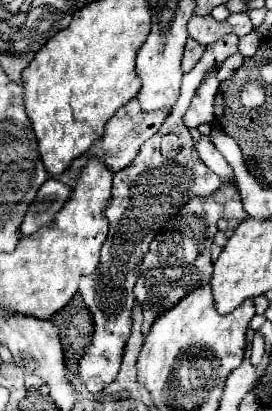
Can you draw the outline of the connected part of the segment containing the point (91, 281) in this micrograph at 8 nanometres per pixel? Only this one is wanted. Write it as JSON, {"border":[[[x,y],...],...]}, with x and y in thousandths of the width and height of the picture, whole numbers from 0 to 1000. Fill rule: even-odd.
{"border":[[[824,85],[794,105],[765,109],[743,144],[699,178],[676,178],[662,231],[632,260],[618,290],[596,299],[581,324],[551,333],[522,358],[507,382],[478,397],[478,406],[419,421],[412,445],[412,484],[390,509],[390,528],[404,538],[404,582],[375,601],[368,645],[331,674],[301,674],[294,684],[294,718],[324,742],[346,771],[346,815],[338,839],[324,839],[316,859],[287,878],[287,908],[324,951],[368,956],[397,932],[426,922],[434,888],[441,888],[441,854],[456,844],[456,825],[471,825],[471,805],[485,796],[478,757],[493,742],[485,698],[507,679],[507,650],[544,616],[544,596],[581,572],[581,557],[603,552],[699,479],[765,479],[809,455],[809,436],[721,377],[706,331],[673,299],[673,282],[699,258],[706,231],[721,226],[735,192],[750,192],[772,173],[794,173],[846,134],[875,124],[868,114],[875,85]],[[603,324],[640,324],[662,331],[669,358],[654,363],[647,382],[603,382],[588,372],[588,348]]]}

